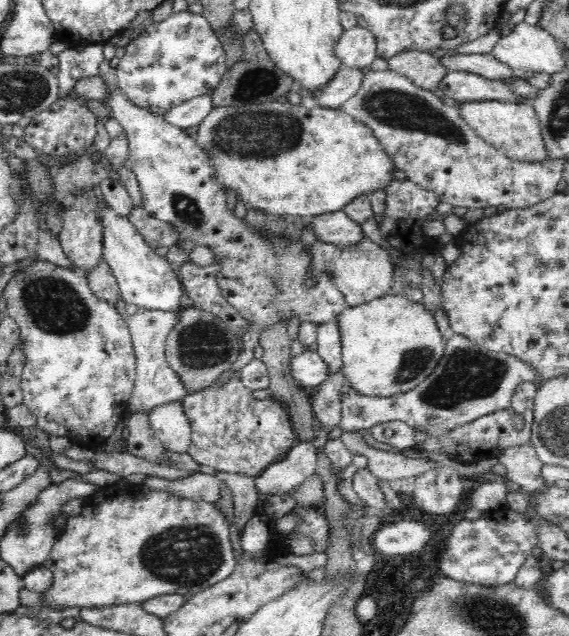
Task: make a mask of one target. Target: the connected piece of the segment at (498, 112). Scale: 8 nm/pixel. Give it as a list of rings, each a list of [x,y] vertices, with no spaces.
[[[498,100],[486,102],[464,102],[458,104],[462,118],[488,144],[494,145],[499,151],[519,163],[542,163],[548,160],[548,148],[540,126],[539,116],[536,114],[533,103],[504,103]]]

